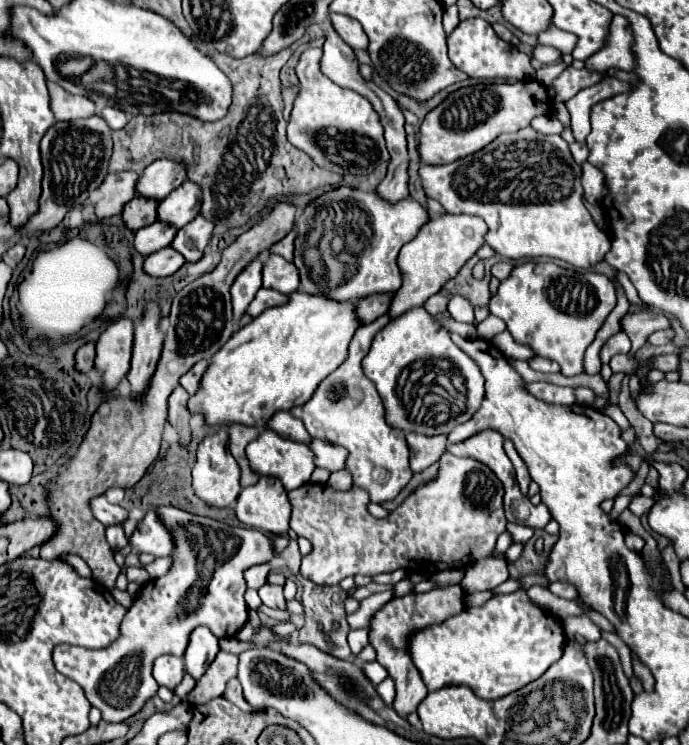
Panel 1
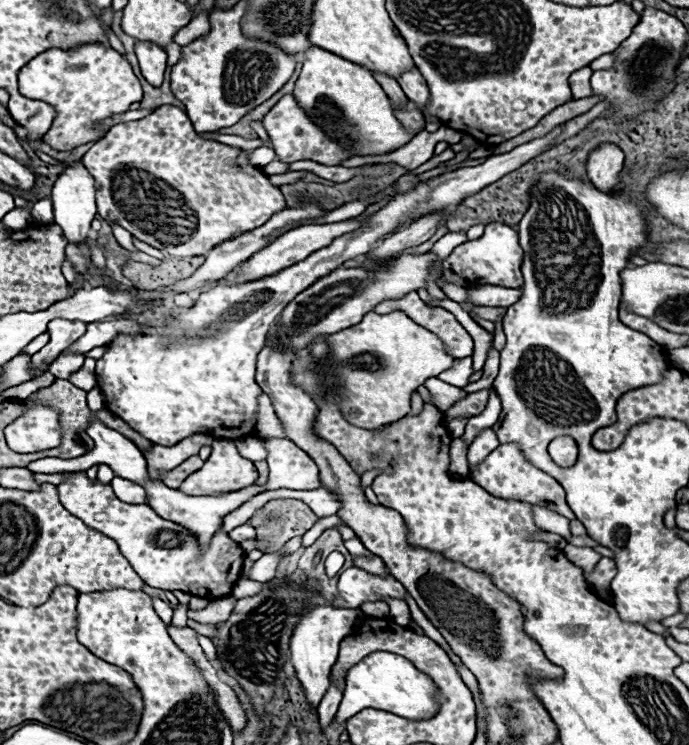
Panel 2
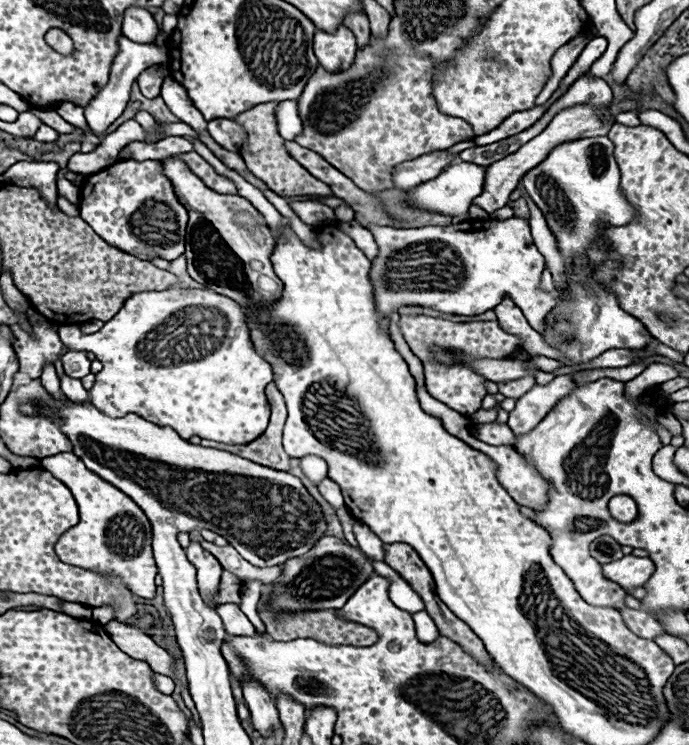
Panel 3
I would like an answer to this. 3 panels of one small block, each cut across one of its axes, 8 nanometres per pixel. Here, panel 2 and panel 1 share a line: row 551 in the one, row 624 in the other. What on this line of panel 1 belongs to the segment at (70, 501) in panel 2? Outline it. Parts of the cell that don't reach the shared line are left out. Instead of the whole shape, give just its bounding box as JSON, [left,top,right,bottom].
[54,506,272,722]

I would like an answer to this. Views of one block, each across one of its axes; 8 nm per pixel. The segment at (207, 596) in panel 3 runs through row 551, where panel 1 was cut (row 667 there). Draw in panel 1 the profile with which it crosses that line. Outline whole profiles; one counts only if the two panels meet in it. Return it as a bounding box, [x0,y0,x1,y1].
[184,626,220,680]

